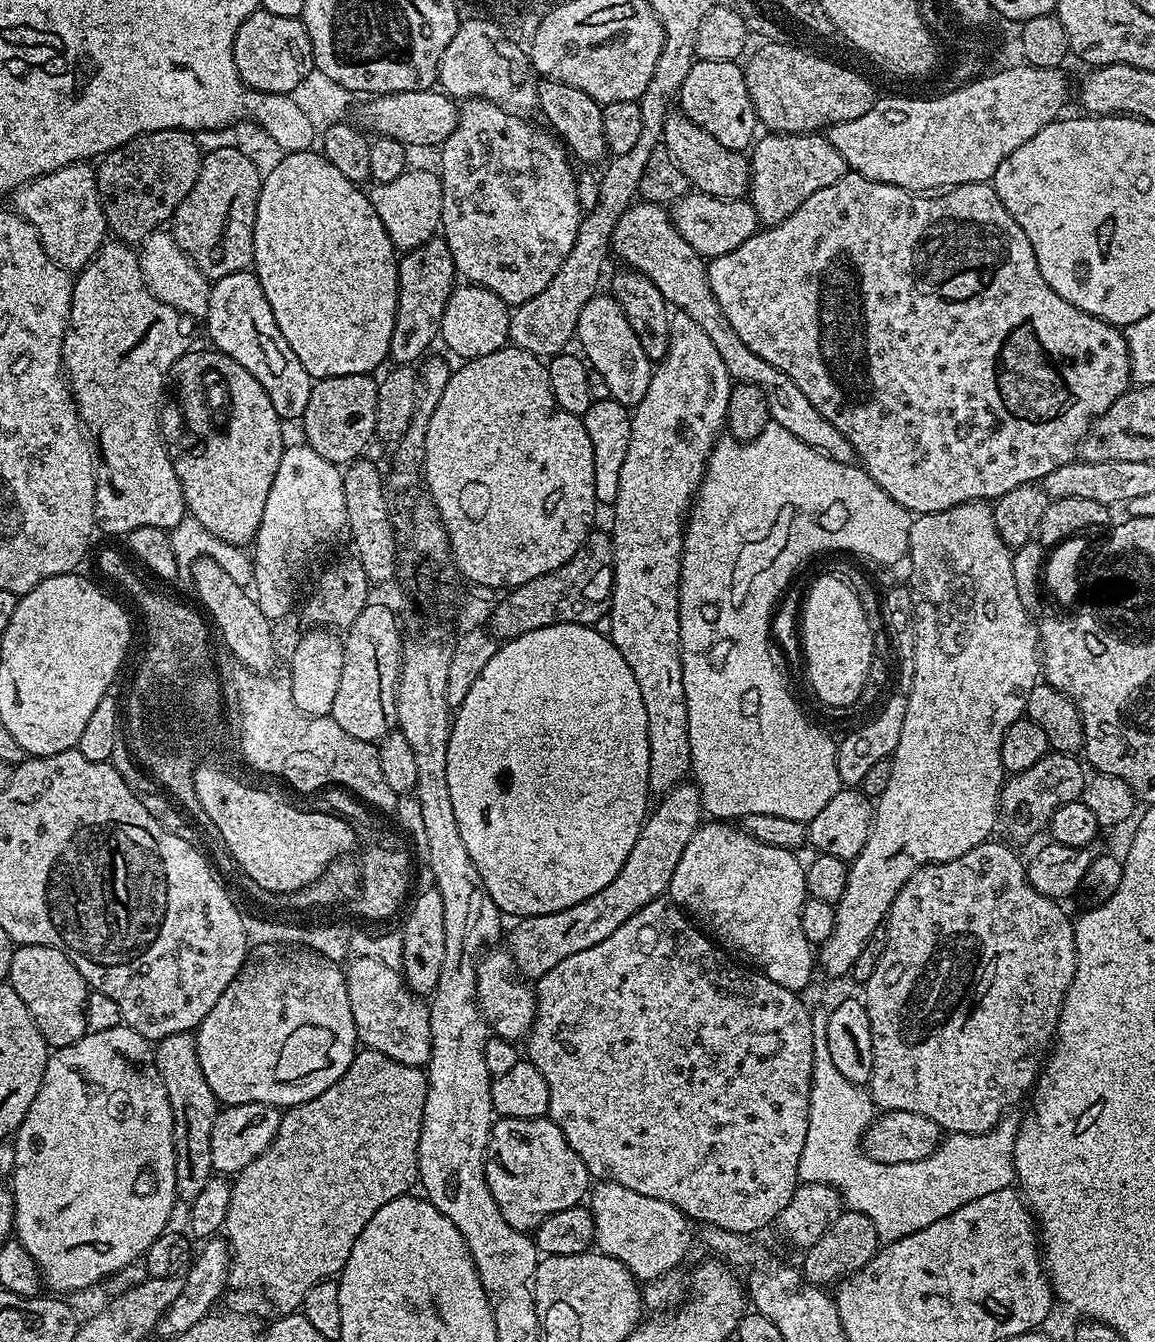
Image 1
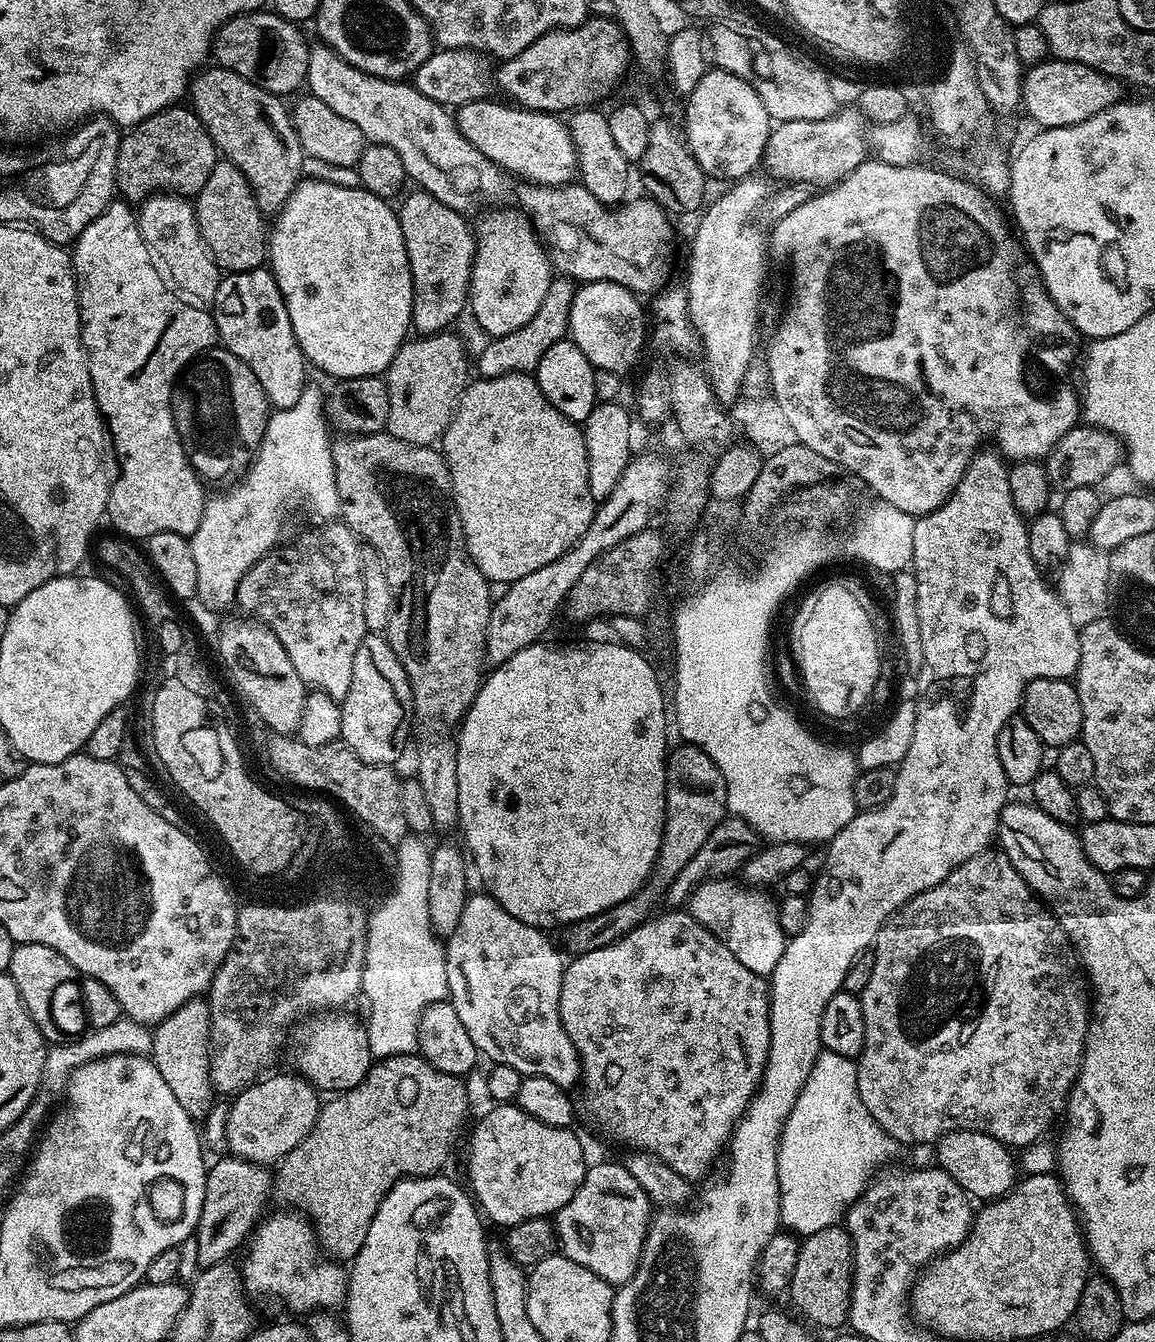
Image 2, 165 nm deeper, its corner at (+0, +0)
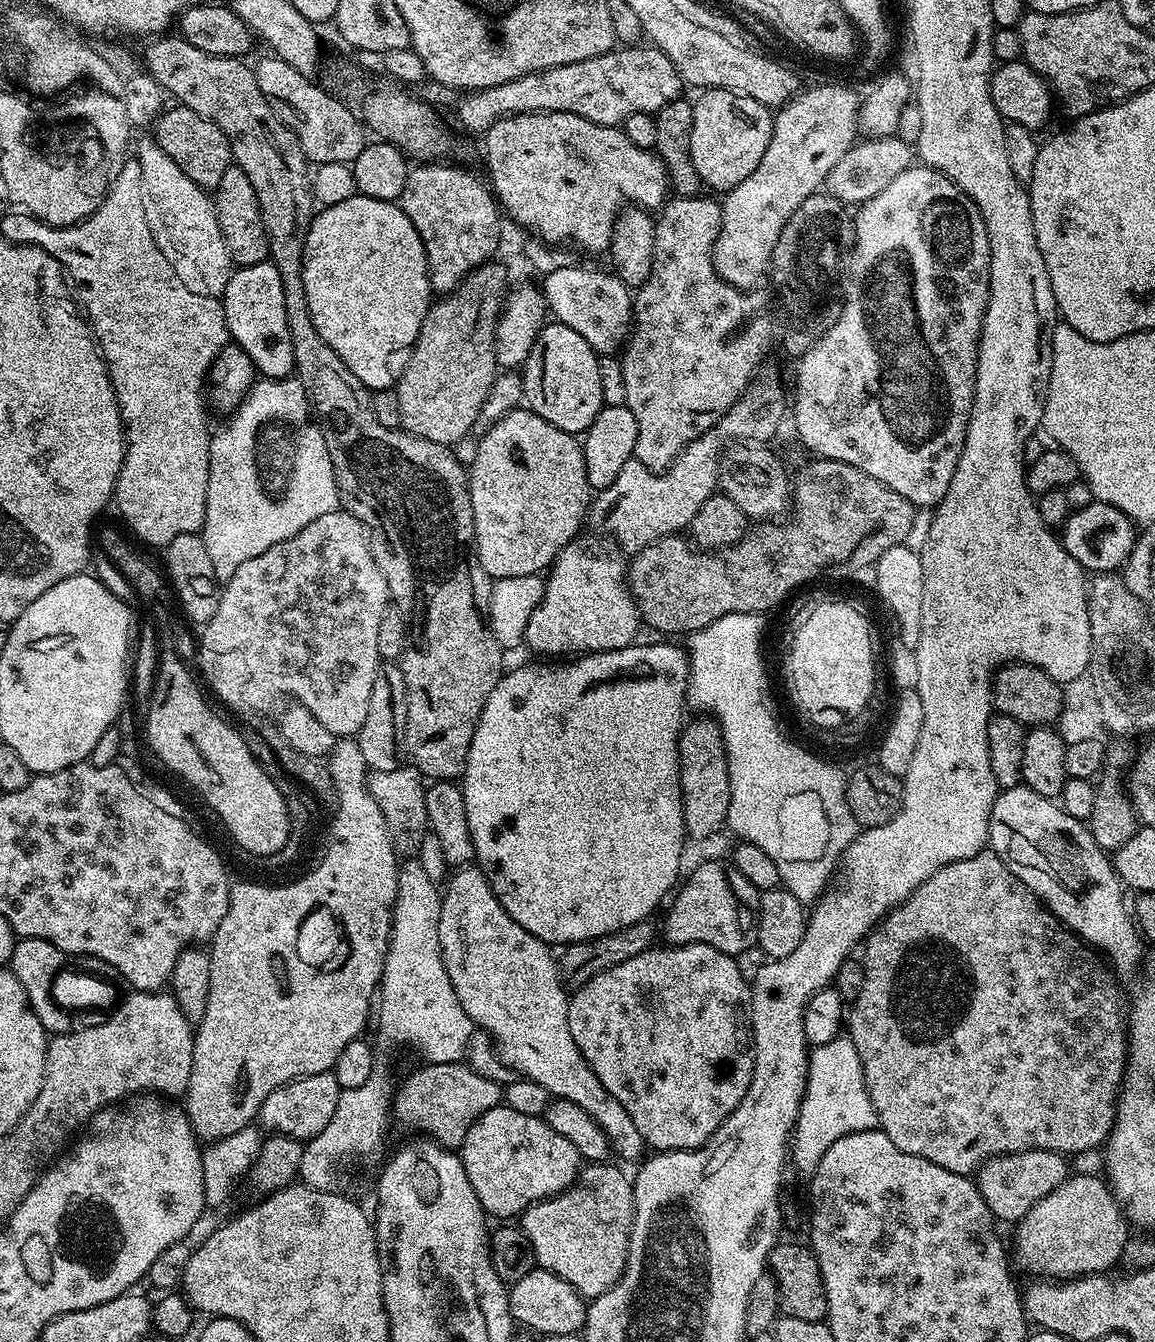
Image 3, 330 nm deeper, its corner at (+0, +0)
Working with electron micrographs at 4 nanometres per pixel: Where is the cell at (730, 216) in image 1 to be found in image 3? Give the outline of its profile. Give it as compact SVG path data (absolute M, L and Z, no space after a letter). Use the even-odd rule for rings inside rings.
M897 135L861 139L853 144L849 152L842 154L842 158L838 158L838 166L830 170L826 181L827 195L833 196L845 206L862 205L870 198L874 198L874 194L886 190L886 186L890 186L890 182L894 182L898 174L913 167L913 164L913 145Z

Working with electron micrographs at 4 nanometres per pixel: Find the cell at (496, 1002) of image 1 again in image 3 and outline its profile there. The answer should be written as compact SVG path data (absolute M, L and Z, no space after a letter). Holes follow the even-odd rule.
M479 866L455 869L447 884L440 902L438 942L462 1010L477 1029L492 1037L503 1064L515 1068L523 1079L546 1086L549 1097L582 1106L606 1134L611 1155L617 1156L617 1161L639 1161L646 1145L638 1126L634 1126L622 1102L598 1082L598 1074L574 1046L568 1021L570 996L553 949L534 938L530 930L522 930L506 914Z

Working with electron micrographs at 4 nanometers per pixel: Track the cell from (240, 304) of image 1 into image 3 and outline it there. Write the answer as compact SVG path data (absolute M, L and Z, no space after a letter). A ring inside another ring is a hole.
M271 262L237 267L233 271L230 282L226 282L226 290L222 297L224 317L231 343L237 344L246 354L250 354L250 362L261 377L270 380L283 380L293 375L294 342L290 342L290 326L286 326L286 298L282 294L282 278L278 278L278 270Z

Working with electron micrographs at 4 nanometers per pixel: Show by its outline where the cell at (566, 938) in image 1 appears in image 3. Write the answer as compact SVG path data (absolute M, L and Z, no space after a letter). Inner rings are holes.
M712 718L689 719L680 729L680 789L684 807L684 830L689 837L704 840L728 822L730 774L720 725Z

